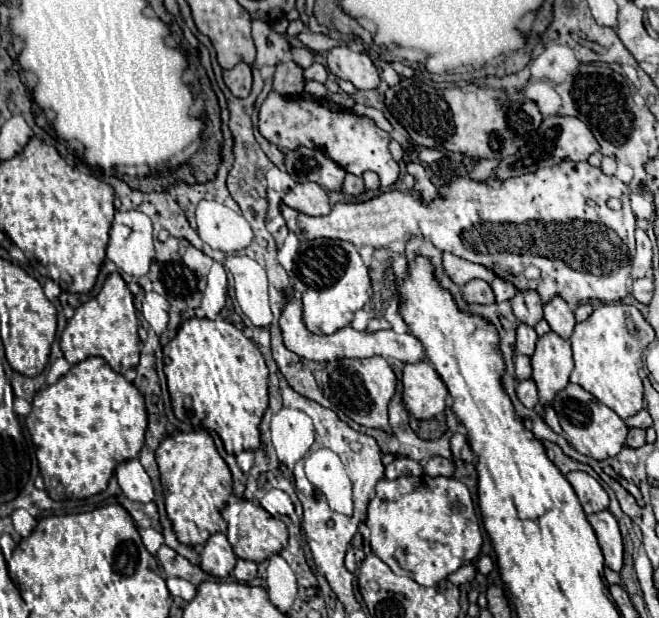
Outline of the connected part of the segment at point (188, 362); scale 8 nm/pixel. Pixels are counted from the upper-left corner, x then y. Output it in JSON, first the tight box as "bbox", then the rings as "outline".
{"bbox":[163,319,269,455],"outline":[[[187,319],[181,323],[179,333],[163,347],[163,371],[167,377],[167,387],[171,395],[171,407],[179,421],[197,427],[215,431],[229,455],[241,451],[255,451],[261,445],[259,423],[269,405],[267,399],[267,365],[257,349],[257,345],[243,335],[235,325],[225,319]]]}

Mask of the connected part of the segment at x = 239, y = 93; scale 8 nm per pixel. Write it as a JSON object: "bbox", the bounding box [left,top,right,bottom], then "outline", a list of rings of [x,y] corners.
{"bbox":[223,63,253,99],"outline":[[[239,63],[231,71],[223,71],[223,81],[225,81],[225,85],[231,89],[231,93],[235,97],[243,99],[251,91],[251,83],[253,83],[251,67],[247,63]]]}

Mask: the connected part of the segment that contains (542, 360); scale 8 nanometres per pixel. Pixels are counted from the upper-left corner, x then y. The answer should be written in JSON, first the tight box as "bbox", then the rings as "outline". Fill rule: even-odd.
{"bbox":[531,331,573,415],"outline":[[[549,331],[547,335],[539,337],[537,349],[531,355],[531,367],[531,379],[535,381],[539,395],[539,411],[545,415],[545,411],[553,407],[557,393],[569,383],[569,373],[573,369],[571,347],[557,333]]]}

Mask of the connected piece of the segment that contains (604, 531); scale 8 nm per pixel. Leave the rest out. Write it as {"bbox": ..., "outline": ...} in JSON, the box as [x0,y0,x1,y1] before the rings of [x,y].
{"bbox":[587,511,623,573],"outline":[[[609,511],[587,515],[587,519],[597,533],[601,551],[605,555],[605,565],[619,573],[623,569],[623,537],[617,519]]]}

